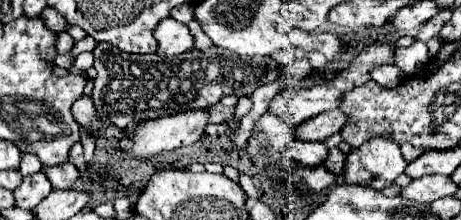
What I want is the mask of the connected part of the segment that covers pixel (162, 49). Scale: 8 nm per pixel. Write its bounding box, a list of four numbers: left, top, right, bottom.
[153,17,195,55]

